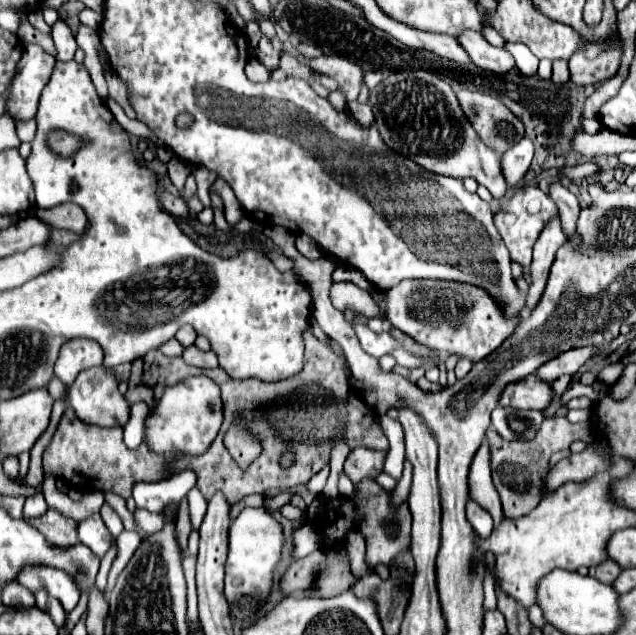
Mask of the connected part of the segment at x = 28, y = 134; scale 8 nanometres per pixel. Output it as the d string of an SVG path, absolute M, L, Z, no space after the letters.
M29 118L29 120L19 120L17 122L17 134L21 138L21 142L31 142L35 138L35 118Z

